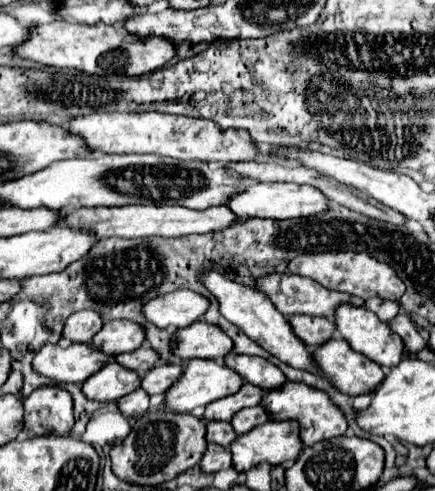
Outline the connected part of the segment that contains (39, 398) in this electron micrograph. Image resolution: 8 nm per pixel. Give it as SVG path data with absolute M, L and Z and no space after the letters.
M43 386L33 390L25 400L23 428L35 436L67 434L73 426L73 400L61 386Z

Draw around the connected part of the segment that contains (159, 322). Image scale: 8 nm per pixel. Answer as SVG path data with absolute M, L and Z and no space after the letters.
M175 290L145 302L141 306L141 312L157 328L175 330L199 320L205 314L207 306L209 302L201 294L195 294L191 290Z

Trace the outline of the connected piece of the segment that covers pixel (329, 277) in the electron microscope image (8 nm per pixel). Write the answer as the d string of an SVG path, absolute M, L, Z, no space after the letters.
M307 252L289 262L289 272L309 276L327 290L361 296L365 300L375 296L387 300L399 300L405 294L405 284L397 276L397 272L389 264L379 262L367 252Z

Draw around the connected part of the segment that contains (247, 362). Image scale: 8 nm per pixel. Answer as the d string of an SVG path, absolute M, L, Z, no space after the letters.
M229 352L223 356L223 364L229 366L231 370L235 370L239 376L243 376L243 380L247 380L249 384L255 384L263 390L277 388L279 384L283 384L287 380L275 364L271 364L269 360L265 360L261 356Z

